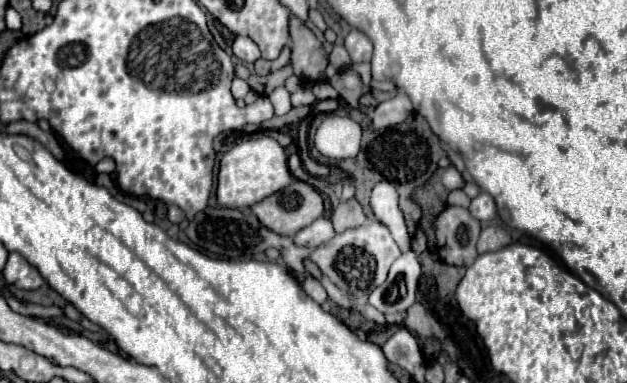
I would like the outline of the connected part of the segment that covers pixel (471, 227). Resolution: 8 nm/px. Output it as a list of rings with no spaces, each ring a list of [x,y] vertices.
[[[447,206],[437,218],[437,250],[443,262],[469,266],[477,258],[477,238],[481,224],[459,206]]]

